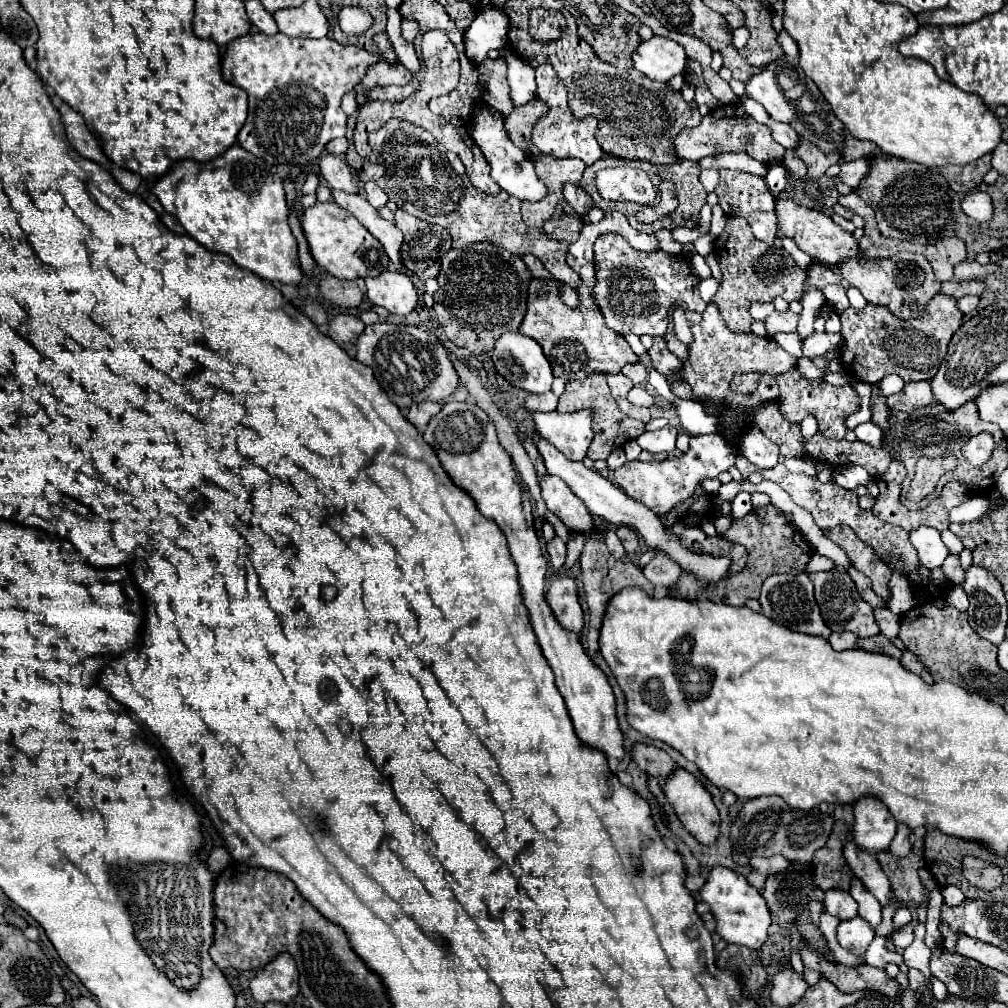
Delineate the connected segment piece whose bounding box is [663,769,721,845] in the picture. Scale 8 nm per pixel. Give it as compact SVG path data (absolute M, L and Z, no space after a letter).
M677 769L673 771L673 775L663 783L663 791L667 795L667 799L671 801L671 805L675 807L683 827L697 837L697 841L701 841L703 845L715 845L719 841L719 825L721 825L721 815L719 809L713 803L711 793L705 789L705 785L701 783L701 779L685 769Z

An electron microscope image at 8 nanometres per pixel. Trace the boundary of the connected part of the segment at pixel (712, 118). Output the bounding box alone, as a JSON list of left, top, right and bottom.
[675,103,783,165]

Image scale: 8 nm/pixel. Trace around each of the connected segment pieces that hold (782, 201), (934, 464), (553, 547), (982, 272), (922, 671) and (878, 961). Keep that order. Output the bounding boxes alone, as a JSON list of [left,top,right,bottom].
[[775,197,859,265],[907,455,957,501],[547,535,567,571],[954,261,1001,281],[901,651,933,683],[865,937,903,967]]

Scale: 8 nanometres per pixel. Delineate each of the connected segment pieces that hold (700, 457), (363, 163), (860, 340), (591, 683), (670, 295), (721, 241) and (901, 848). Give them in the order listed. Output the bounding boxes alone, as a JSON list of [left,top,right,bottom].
[[615,433,737,515],[345,116,579,287],[839,293,963,383],[423,403,625,757],[591,233,707,337],[713,217,807,333],[889,823,913,857]]

